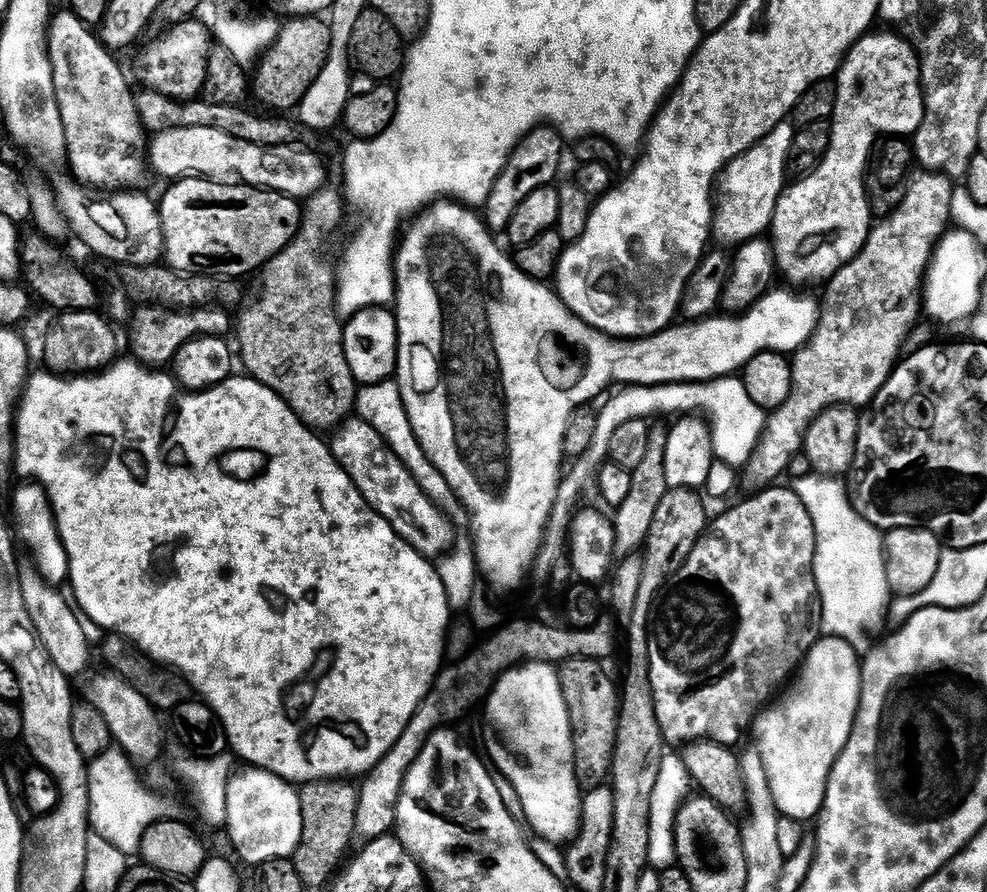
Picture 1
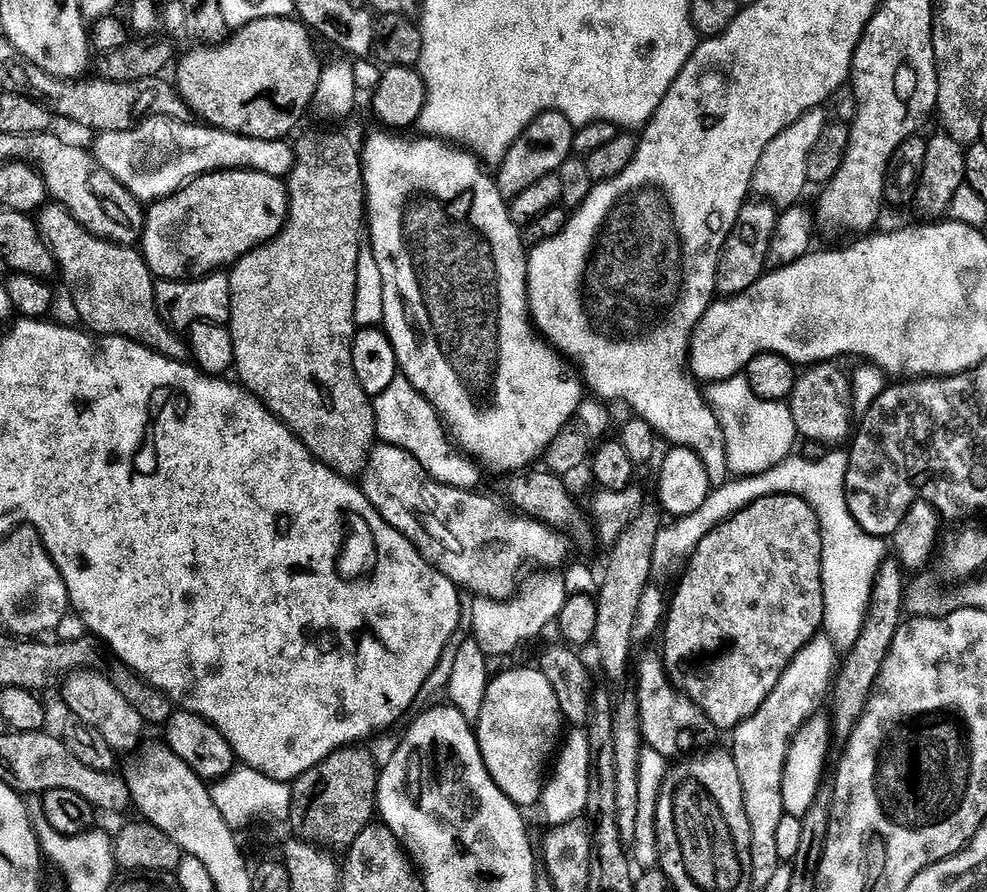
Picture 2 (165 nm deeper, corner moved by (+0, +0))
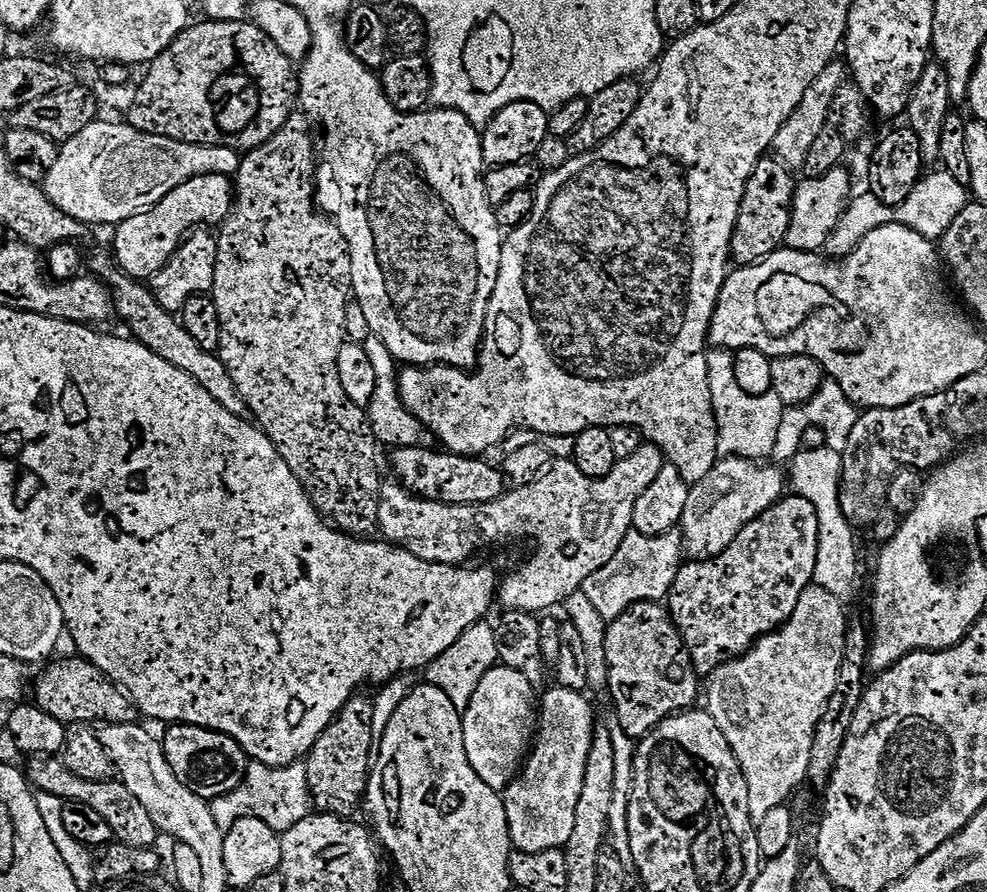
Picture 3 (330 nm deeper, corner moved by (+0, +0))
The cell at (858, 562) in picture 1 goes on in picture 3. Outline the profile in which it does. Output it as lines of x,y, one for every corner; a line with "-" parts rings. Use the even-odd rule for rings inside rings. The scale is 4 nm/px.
830,448
801,450
790,461
790,488
795,495
810,501
818,514
820,549
818,562
814,566
815,587
830,590
830,594
848,602
855,594
856,583
860,580
860,552
856,549
856,536
852,533
855,532
854,525
844,517
840,505
840,471
843,465
841,454

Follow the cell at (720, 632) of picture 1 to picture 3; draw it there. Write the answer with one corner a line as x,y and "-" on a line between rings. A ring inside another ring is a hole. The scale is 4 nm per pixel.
788,494
746,525
726,550
717,552
711,558
696,558
681,563
672,589
668,591
666,607
701,677
711,677
722,665
750,651
757,640
772,635
788,623
804,591
813,587
819,549
816,507
806,498

